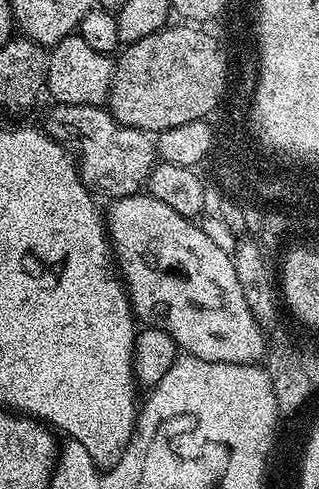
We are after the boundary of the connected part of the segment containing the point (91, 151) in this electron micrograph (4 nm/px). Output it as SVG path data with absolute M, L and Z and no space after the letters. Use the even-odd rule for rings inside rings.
M55 103L50 107L42 128L58 145L75 152L79 175L87 188L101 191L109 199L129 197L144 188L158 160L152 134L117 123L103 105Z

